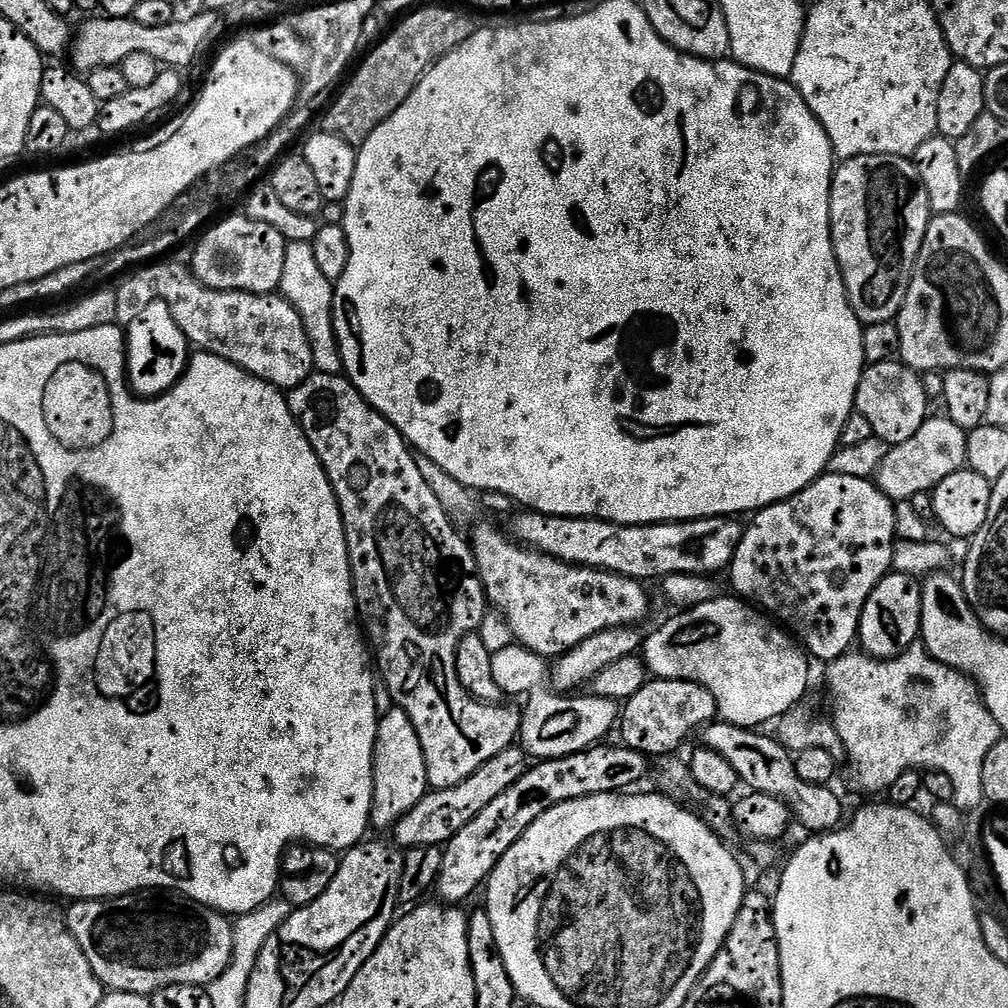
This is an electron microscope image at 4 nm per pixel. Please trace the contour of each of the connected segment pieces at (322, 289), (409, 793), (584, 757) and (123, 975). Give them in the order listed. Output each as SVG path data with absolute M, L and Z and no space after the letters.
M291 242L288 244L286 262L282 262L282 282L278 292L292 303L294 310L298 310L302 318L302 324L310 338L314 354L315 371L331 376L341 375L344 372L344 363L340 357L340 343L336 340L336 331L332 321L332 307L336 297L334 284L326 278L326 274L322 274L322 270L318 267L311 243Z
M389 707L389 712L379 717L376 726L376 745L372 755L372 819L371 827L395 829L396 824L414 806L422 802L430 789L426 774L426 758L418 730L402 708Z
M622 746L604 747L587 748L561 760L545 760L529 767L524 777L510 786L512 800L528 800L528 806L542 806L542 814L546 814L546 810L567 800L597 796L603 792L623 793Z
M145 890L143 892L131 892L128 896L114 896L106 900L77 900L69 903L66 908L66 919L68 922L68 929L73 938L78 942L78 946L82 946L82 954L86 954L86 962L90 962L90 966L94 970L94 974L100 983L104 985L105 989L114 992L129 992L130 994L138 994L139 996L151 997L153 992L160 989L160 982L162 982L162 974L172 974L174 970L188 966L192 962L198 962L204 952L210 950L210 944L218 938L218 928L231 930L234 926L226 926L226 921L229 917L222 912L215 912L213 908L208 908L204 904L195 904L187 896L173 894L167 890Z

